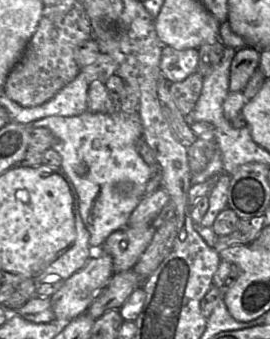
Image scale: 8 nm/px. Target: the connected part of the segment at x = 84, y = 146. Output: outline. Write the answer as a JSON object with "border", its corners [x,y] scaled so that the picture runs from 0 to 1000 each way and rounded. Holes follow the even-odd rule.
{"border":[[[430,322],[419,333],[352,333],[319,327],[270,345],[181,342],[107,369],[111,378],[174,378],[211,413],[233,504],[267,534],[293,584],[293,622],[315,670],[330,684],[330,723],[367,735],[407,690],[470,667],[478,640],[537,578],[541,549],[567,504],[504,442],[507,416],[530,407],[530,372],[511,333],[463,333]],[[444,534],[485,537],[485,566],[463,575],[430,569],[426,543]]]}

